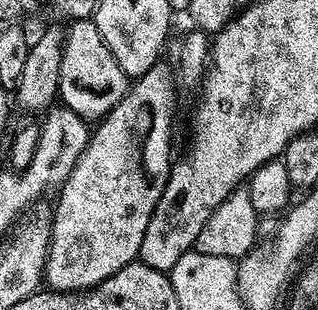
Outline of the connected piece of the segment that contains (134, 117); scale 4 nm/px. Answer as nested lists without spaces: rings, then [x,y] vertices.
[[[157,63],[146,75],[131,82],[128,93],[91,130],[88,146],[78,163],[59,186],[56,214],[51,214],[52,238],[48,241],[48,258],[44,281],[57,293],[78,293],[101,285],[110,275],[122,271],[140,256],[142,235],[150,227],[150,215],[158,207],[158,199],[172,174],[172,116],[176,113],[178,81],[171,64]]]

